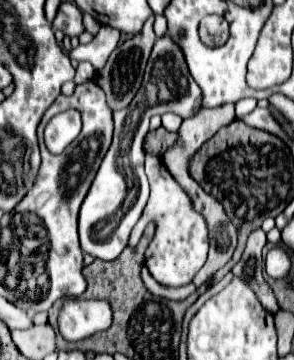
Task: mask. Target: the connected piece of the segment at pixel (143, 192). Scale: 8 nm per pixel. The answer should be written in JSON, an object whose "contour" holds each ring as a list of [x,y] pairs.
{"contour":[[[164,36],[160,40],[156,40],[152,56],[148,60],[146,72],[144,72],[144,80],[142,86],[136,94],[136,98],[130,102],[130,106],[126,110],[118,110],[118,114],[114,114],[114,134],[112,134],[112,144],[100,164],[100,170],[92,182],[92,188],[80,208],[80,244],[82,250],[94,258],[100,260],[116,260],[122,250],[128,244],[128,236],[130,230],[134,228],[134,224],[138,222],[146,200],[148,200],[148,178],[144,174],[144,148],[142,148],[142,140],[148,132],[148,122],[152,118],[152,114],[166,114],[166,112],[174,112],[180,114],[182,118],[190,118],[196,110],[200,110],[202,106],[202,90],[196,86],[194,78],[190,78],[190,72],[186,70],[186,60],[182,58],[182,50],[178,50],[178,46],[174,46],[174,42],[170,40],[170,36]]]}

